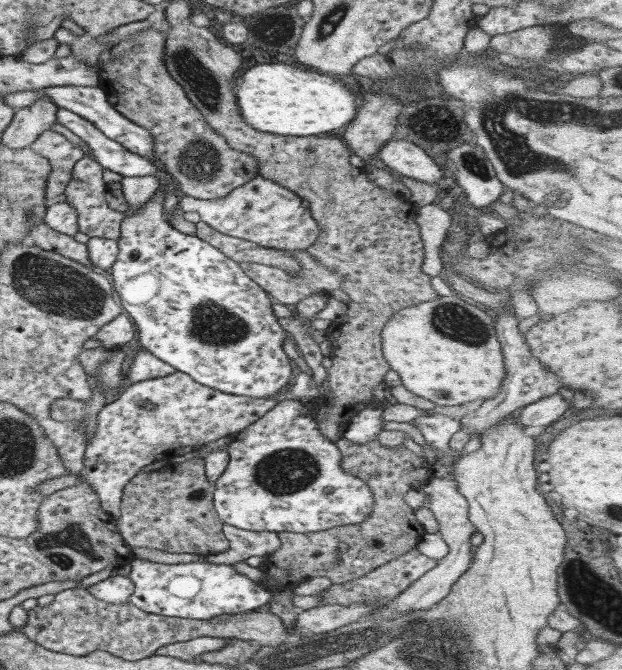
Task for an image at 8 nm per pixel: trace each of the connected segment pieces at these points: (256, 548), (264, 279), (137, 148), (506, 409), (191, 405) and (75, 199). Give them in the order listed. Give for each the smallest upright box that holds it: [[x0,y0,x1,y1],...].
[[201,524,280,565],[239,249,342,305],[1,87,165,172],[381,306,562,478],[76,371,279,518],[61,156,124,240]]

